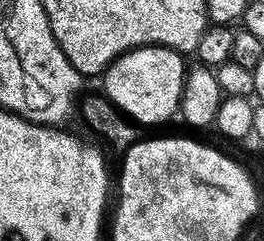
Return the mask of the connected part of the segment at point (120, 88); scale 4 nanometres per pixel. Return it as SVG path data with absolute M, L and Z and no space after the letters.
M142 46L130 50L107 67L102 89L113 104L120 106L136 122L167 122L179 112L185 73L183 62L184 55L167 46Z

